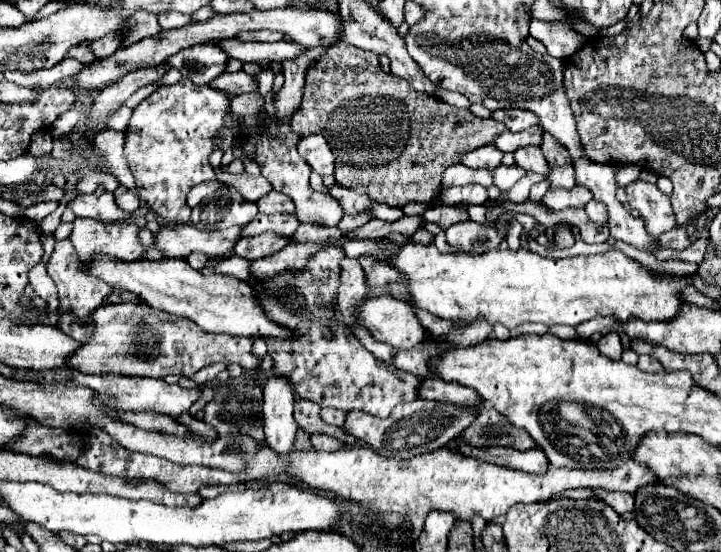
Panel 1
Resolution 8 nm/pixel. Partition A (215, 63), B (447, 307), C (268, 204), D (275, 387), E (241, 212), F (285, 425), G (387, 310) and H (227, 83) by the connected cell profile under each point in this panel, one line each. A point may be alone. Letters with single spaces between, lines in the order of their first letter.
A
B
C
D F
E
G
H

